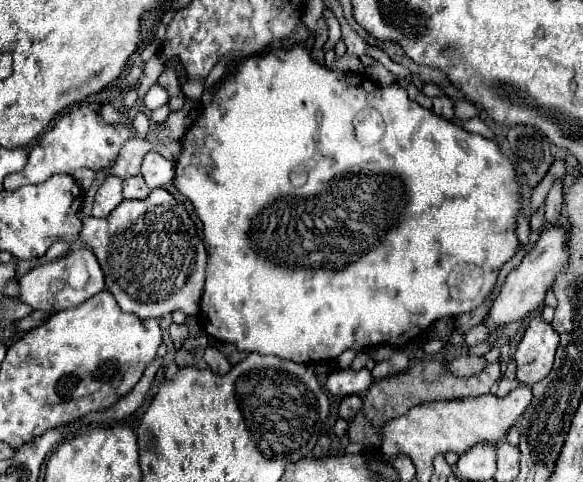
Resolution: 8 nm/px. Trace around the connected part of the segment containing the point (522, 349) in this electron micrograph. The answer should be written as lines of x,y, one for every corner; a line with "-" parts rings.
540,314
530,320
514,352
514,360
518,364
516,372
518,384
534,386
536,382
544,380
550,374
558,342
560,338
556,330
548,322
544,322

